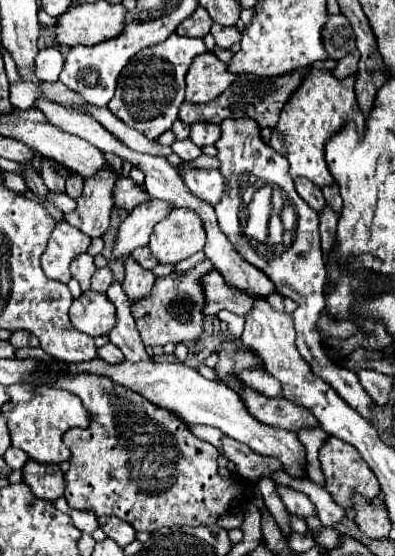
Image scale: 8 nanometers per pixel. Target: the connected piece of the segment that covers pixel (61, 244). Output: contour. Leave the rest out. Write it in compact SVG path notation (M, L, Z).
M68 222L56 224L52 238L42 254L42 270L46 276L68 282L70 280L70 262L74 256L86 252L90 246L90 236L70 226Z

